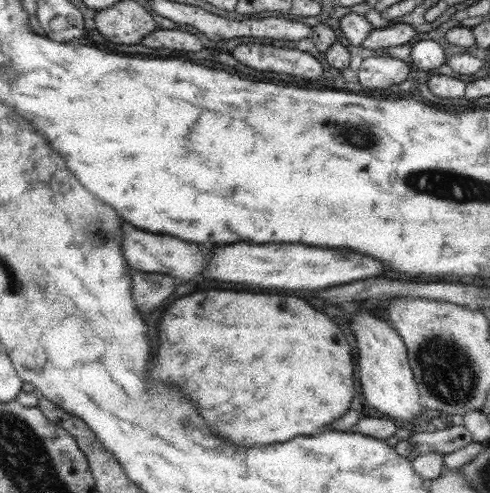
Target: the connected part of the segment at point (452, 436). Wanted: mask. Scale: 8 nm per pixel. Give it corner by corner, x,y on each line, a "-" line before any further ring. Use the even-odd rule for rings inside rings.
451,424
450,427
434,431
412,432
408,441
412,444
412,450
418,451
421,455
429,452
450,454
474,442
474,439
464,425

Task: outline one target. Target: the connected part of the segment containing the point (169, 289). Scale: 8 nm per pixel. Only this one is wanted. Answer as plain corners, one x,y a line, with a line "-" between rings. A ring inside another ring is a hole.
134,270
131,278
136,305
144,312
156,310
174,292
174,277
170,275

